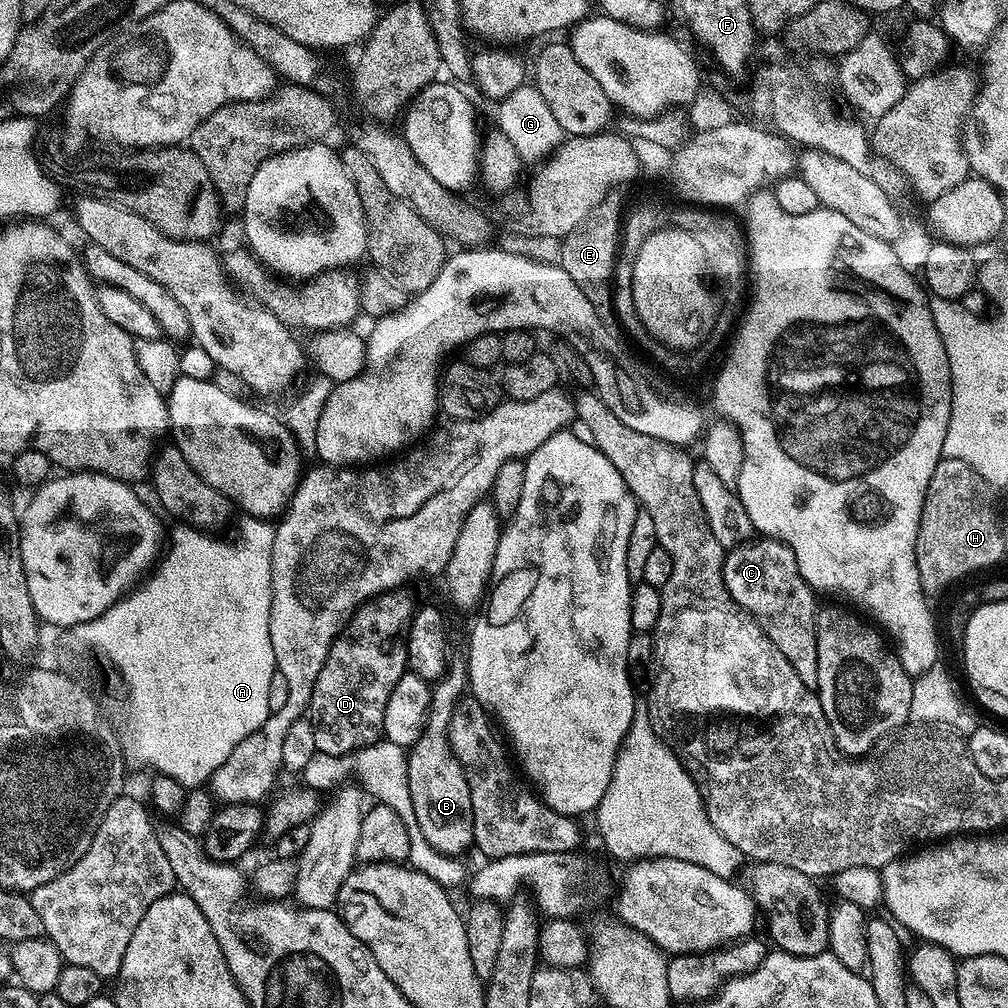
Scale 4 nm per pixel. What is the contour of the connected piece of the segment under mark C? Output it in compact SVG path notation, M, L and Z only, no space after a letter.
M756 538L737 544L725 555L726 590L738 606L742 606L760 623L770 642L782 650L786 662L794 666L794 674L810 689L818 682L818 642L816 641L817 593L802 578L794 550L780 540Z

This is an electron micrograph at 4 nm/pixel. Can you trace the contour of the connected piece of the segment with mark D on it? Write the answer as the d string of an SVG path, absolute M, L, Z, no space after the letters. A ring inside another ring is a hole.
M388 594L359 609L330 646L330 654L318 674L318 682L314 682L310 705L314 746L321 756L344 758L381 739L386 698L390 698L390 690L394 690L398 678L402 678L402 674L408 671L408 628L412 624L414 604L408 600L399 600L398 597L396 594Z

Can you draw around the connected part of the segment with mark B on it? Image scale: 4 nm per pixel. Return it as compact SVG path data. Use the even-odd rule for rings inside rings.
M453 659L448 664L446 671L439 680L435 681L428 698L428 716L424 719L424 729L414 742L412 748L407 749L408 769L406 778L410 782L410 802L414 802L414 818L418 818L418 826L422 826L422 834L434 850L444 853L446 856L464 854L469 847L473 847L472 839L472 807L470 806L470 786L466 782L464 768L460 765L460 757L454 754L452 749L452 719L454 710L461 696L465 695L468 688L468 670L463 659Z

